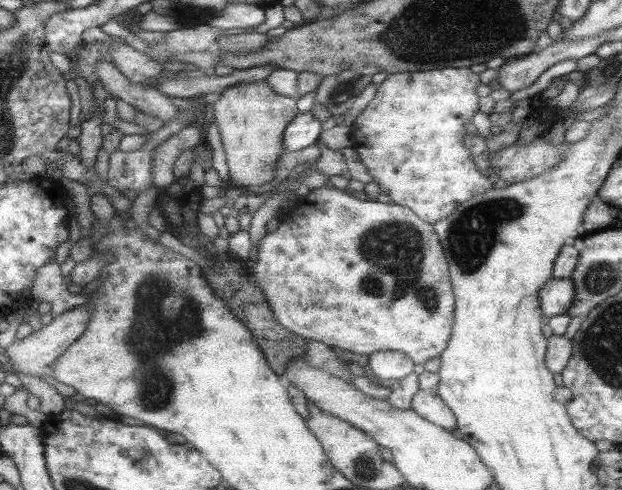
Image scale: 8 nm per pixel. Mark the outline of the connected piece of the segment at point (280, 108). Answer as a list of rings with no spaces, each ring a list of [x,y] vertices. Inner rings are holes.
[[[258,80],[224,90],[211,104],[213,122],[225,152],[230,187],[246,189],[273,180],[277,158],[284,152],[281,142],[284,128],[298,113],[295,102],[296,99],[275,94],[265,80]]]

